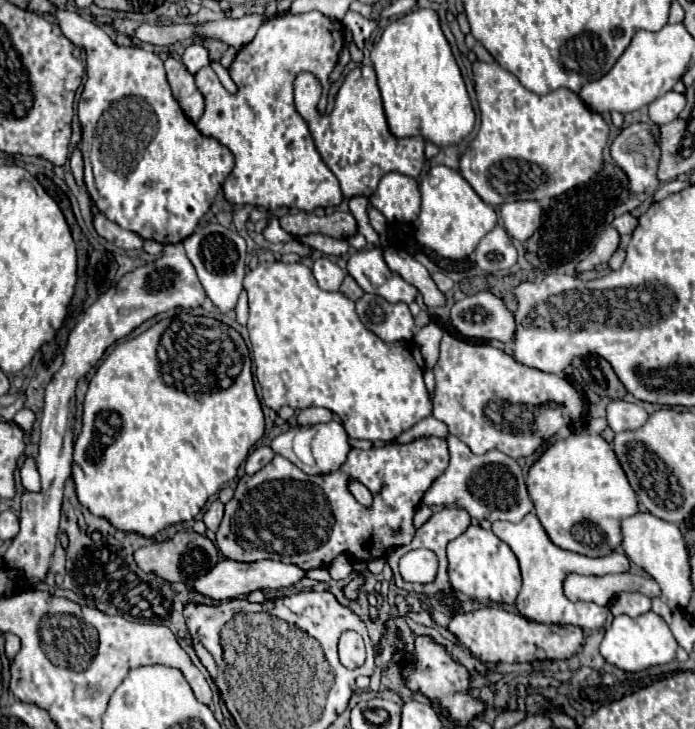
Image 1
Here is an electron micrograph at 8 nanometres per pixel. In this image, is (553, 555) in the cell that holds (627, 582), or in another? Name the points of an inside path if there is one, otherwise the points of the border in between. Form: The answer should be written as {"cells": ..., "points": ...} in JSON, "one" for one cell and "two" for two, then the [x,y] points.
{"cells":"two","points":[[609,607],[569,600],[564,594],[564,581],[570,574],[599,574],[600,576],[605,576],[606,574],[621,574],[631,569]]}

